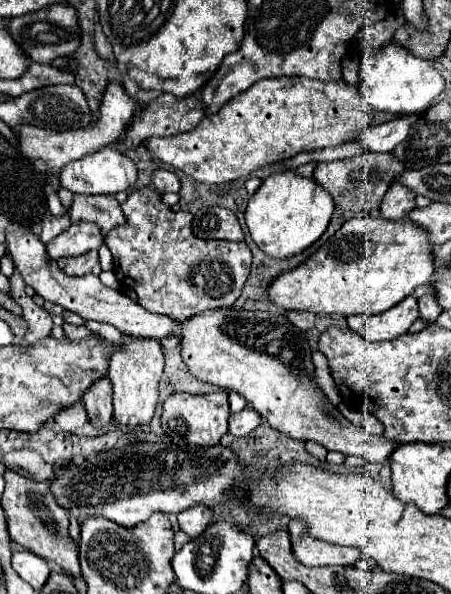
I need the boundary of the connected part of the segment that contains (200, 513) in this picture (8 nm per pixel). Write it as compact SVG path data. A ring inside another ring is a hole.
M207 505L189 507L189 509L181 511L177 517L179 517L179 527L191 539L195 539L195 535L199 535L201 531L205 531L205 527L211 523L211 511L209 511Z

